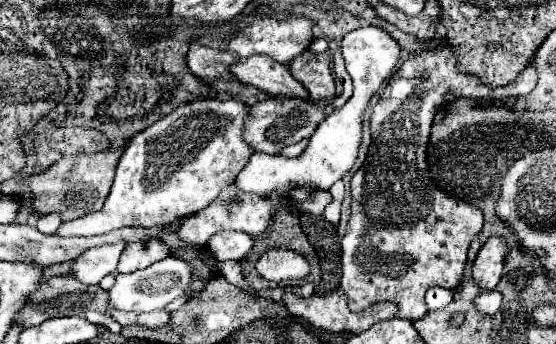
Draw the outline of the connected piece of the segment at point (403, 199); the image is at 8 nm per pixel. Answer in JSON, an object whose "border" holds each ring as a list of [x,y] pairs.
{"border":[[[447,41],[437,45],[435,49],[409,53],[407,61],[399,67],[399,71],[387,83],[379,103],[373,107],[373,113],[371,113],[373,143],[367,155],[367,161],[351,179],[353,215],[341,239],[341,263],[343,263],[341,289],[353,313],[361,313],[367,307],[381,303],[381,301],[393,301],[399,307],[397,317],[417,321],[427,313],[423,297],[429,287],[437,285],[437,287],[453,289],[459,283],[465,261],[467,261],[469,243],[483,227],[483,213],[469,203],[451,199],[447,193],[439,191],[435,183],[431,183],[431,177],[427,175],[427,159],[425,159],[431,121],[435,117],[435,111],[443,105],[445,93],[453,91],[457,97],[473,97],[473,99],[485,99],[485,97],[507,99],[507,97],[527,95],[535,87],[535,79],[537,79],[537,67],[531,59],[513,83],[509,83],[507,87],[491,89],[479,83],[479,79],[471,75],[463,75],[459,71],[459,59],[455,57],[453,47]]]}

